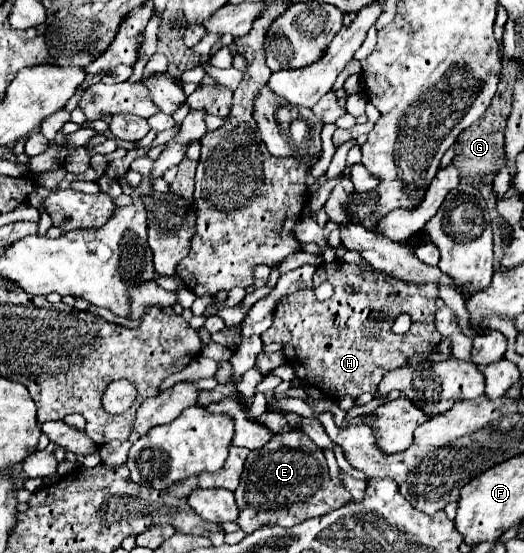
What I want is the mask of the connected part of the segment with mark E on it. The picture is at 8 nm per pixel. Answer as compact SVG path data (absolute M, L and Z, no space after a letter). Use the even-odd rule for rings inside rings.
M301 430L275 434L263 448L249 452L239 488L233 494L241 508L237 524L245 534L273 524L289 528L351 502L351 494L333 484L321 448L317 448Z

